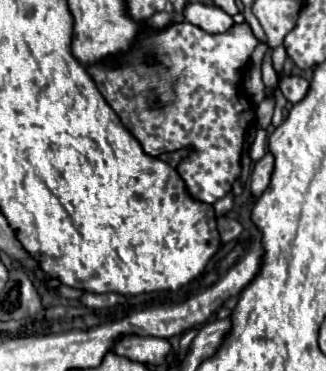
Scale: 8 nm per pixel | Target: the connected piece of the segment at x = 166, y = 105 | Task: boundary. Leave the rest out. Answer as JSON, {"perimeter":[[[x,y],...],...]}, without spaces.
{"perimeter":[[[190,22],[172,24],[160,32],[142,32],[126,56],[108,58],[102,64],[88,66],[88,74],[100,88],[100,94],[120,116],[122,124],[138,138],[144,152],[158,156],[162,152],[180,150],[192,146],[188,160],[178,164],[178,174],[188,186],[188,192],[214,204],[232,190],[234,180],[240,176],[242,142],[250,122],[254,122],[254,102],[240,92],[240,74],[250,62],[250,54],[256,48],[258,38],[248,24],[234,24],[224,34],[208,34]]]}

